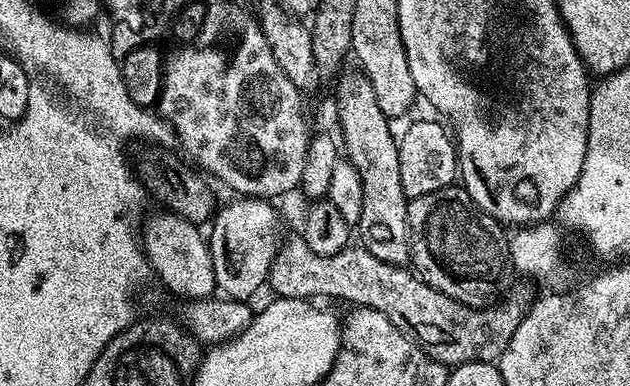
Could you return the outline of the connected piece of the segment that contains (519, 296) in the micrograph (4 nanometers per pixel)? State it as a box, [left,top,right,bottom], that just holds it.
[268,238,528,366]

